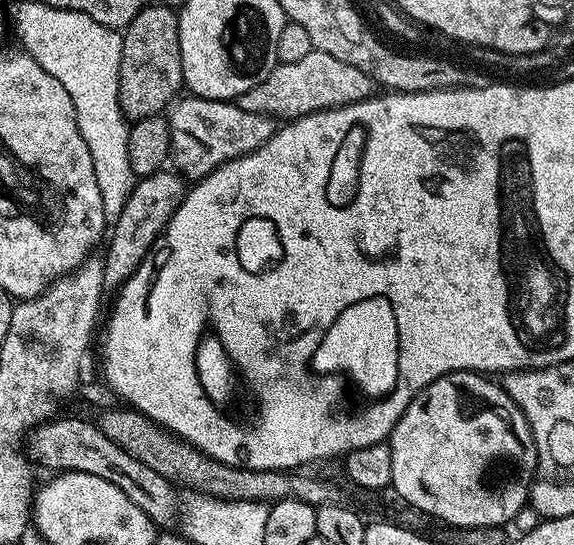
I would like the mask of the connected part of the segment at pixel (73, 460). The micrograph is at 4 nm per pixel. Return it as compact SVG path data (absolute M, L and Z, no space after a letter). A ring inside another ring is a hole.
M54 417L48 422L42 423L37 427L33 438L33 454L31 450L31 458L34 463L42 462L45 466L51 466L55 472L64 472L66 470L74 470L75 472L87 472L91 476L103 476L103 480L111 480L111 484L115 484L115 488L119 488L123 492L127 492L127 496L131 496L131 500L135 504L139 504L139 508L143 508L143 512L147 512L147 516L153 521L153 525L158 528L169 528L173 521L179 518L179 494L175 489L174 483L168 482L163 476L159 476L159 472L155 472L155 468L147 468L147 464L143 464L119 446L115 444L115 440L109 440L107 436L103 436L103 432L97 427L96 421L89 420L84 422L81 418L61 418Z

